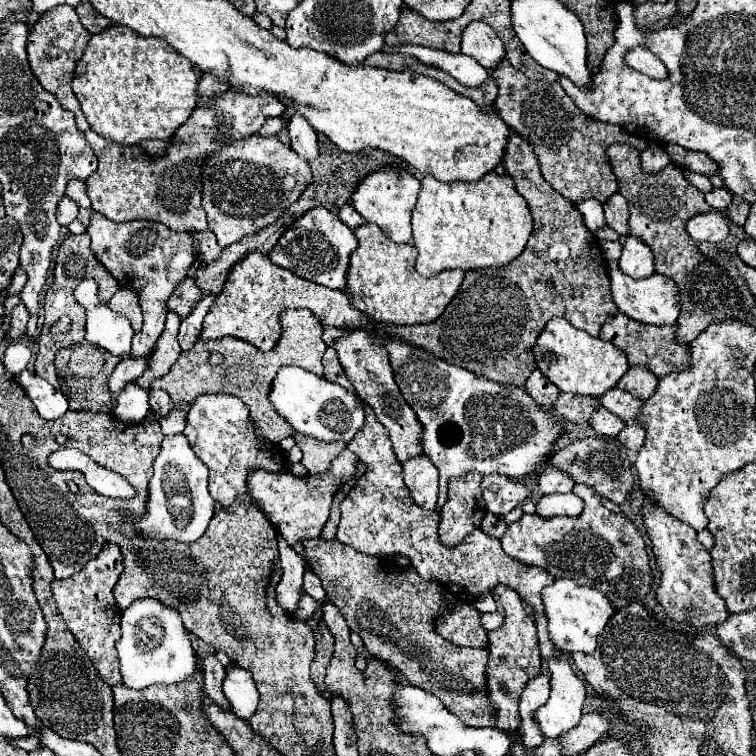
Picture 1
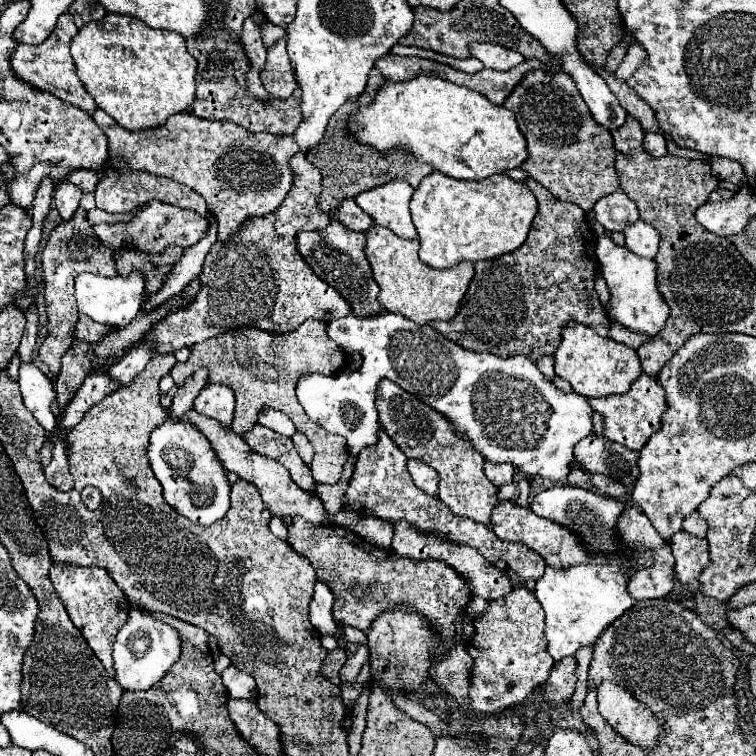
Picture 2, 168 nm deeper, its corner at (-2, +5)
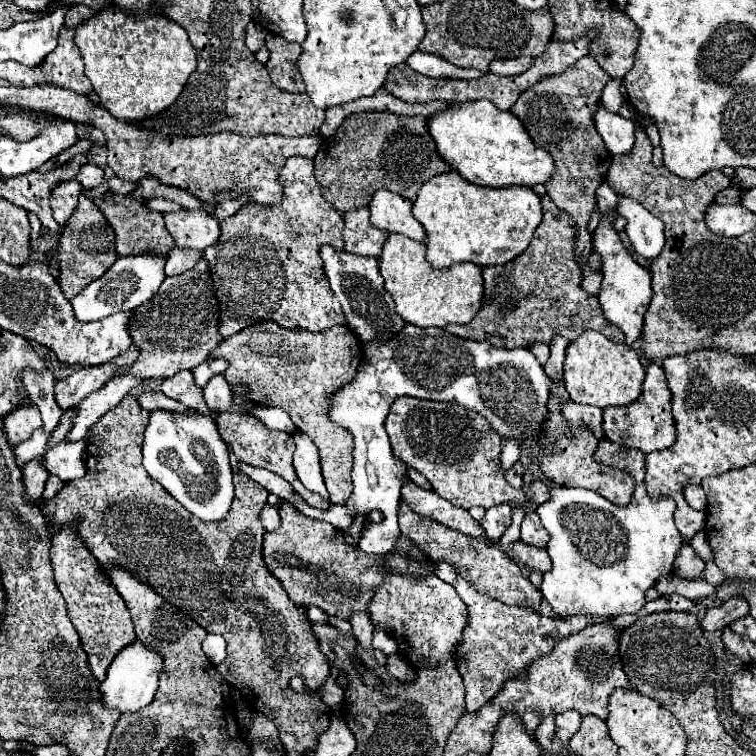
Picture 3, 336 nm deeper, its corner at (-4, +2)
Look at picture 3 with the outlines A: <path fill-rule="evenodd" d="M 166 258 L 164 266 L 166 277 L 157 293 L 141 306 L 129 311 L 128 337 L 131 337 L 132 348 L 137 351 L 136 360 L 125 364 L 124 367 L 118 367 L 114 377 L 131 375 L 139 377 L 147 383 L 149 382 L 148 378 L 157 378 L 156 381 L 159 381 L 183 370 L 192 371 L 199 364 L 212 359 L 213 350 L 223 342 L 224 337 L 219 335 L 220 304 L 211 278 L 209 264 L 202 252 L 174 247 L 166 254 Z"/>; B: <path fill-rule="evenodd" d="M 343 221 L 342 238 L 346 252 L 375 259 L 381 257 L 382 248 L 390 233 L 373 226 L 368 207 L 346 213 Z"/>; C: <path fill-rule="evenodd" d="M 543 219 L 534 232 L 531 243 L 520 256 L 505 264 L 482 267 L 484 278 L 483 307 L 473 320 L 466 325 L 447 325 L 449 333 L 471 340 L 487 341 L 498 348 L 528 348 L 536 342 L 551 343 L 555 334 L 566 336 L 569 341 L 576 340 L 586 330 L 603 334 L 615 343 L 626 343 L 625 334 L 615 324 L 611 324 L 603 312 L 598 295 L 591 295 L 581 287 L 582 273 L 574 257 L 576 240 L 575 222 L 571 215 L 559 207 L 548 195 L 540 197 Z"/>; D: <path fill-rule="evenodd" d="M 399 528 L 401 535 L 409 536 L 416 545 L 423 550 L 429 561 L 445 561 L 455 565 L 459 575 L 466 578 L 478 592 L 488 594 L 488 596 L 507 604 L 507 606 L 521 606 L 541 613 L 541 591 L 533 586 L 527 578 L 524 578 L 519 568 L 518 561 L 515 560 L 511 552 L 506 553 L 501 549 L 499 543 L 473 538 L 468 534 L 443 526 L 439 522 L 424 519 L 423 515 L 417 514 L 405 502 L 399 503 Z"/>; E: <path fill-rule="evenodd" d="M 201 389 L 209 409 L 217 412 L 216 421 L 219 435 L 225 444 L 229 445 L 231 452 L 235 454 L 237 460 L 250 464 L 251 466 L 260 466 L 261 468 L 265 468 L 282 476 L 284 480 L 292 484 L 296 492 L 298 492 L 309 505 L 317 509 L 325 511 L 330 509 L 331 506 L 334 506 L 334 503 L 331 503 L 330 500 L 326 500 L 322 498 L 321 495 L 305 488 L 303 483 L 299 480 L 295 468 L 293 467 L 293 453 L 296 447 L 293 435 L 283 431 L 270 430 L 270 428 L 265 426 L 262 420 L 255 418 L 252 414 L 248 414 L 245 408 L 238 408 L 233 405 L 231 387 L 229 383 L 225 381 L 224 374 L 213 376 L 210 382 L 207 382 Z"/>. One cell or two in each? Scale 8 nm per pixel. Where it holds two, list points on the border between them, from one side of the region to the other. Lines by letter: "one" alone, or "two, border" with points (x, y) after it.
A: two, border (202, 257), (188, 269), (176, 275), (168, 275), (166, 277)
B: one
C: one
D: one
E: two, border (245, 411), (220, 411), (217, 413)

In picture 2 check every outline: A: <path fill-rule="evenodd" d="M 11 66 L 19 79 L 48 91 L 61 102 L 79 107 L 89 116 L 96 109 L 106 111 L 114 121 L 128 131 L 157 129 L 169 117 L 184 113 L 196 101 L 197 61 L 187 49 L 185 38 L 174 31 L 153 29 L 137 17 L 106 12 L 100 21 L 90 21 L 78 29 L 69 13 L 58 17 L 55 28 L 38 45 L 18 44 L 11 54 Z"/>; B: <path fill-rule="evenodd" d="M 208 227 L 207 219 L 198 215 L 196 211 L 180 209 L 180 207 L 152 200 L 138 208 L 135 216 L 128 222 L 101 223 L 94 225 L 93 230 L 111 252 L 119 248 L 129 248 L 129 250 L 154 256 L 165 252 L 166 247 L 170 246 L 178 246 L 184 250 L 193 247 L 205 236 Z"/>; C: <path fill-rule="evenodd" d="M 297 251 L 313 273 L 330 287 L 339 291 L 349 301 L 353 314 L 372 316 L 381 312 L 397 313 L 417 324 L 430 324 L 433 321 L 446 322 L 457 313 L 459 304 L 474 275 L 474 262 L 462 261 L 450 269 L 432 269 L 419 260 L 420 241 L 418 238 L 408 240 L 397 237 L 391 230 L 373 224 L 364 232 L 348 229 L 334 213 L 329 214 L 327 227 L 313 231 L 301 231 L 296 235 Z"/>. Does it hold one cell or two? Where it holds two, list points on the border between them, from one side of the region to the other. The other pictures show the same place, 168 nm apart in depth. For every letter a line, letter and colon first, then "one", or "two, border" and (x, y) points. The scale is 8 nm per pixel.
A: two, border (79, 29), (70, 41), (69, 52), (73, 59), (78, 79), (98, 107)
B: one
C: two, border (364, 232), (364, 255), (372, 278), (379, 289), (377, 295), (378, 303), (384, 311)

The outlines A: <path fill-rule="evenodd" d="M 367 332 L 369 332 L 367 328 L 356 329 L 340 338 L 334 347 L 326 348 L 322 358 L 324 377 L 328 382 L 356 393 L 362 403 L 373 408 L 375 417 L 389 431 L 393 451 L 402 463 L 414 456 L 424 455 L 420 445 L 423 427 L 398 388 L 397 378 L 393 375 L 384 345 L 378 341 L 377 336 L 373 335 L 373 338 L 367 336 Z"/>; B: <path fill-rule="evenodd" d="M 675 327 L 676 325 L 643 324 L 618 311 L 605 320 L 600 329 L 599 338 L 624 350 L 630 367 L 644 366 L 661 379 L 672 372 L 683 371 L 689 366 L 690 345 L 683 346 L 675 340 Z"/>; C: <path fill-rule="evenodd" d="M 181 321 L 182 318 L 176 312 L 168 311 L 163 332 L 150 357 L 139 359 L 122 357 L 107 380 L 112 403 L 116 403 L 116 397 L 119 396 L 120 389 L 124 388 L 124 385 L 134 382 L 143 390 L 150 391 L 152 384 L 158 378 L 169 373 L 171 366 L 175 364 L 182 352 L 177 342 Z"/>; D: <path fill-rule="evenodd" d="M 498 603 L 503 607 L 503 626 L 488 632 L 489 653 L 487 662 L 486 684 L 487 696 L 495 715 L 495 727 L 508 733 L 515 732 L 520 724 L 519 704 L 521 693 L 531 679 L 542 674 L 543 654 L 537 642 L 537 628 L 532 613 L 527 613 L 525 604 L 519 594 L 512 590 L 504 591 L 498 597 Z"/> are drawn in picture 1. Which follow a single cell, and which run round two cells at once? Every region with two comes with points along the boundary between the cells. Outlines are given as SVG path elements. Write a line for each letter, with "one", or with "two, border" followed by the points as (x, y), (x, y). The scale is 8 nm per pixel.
A: two, border (334, 347), (342, 370), (355, 392)
B: one
C: two, border (149, 357), (146, 368), (133, 381)
D: one

